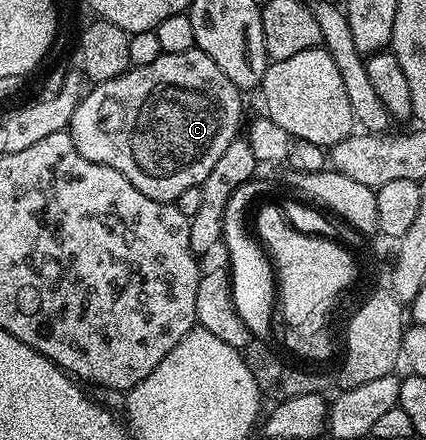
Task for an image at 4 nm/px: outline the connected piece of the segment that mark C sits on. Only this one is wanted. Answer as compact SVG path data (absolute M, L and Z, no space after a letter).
M196 48L187 52L161 54L159 60L151 60L151 64L132 67L126 74L115 76L115 80L96 83L92 89L82 97L81 102L75 108L75 116L71 116L67 131L75 148L79 150L79 156L83 156L95 164L107 164L107 168L115 168L115 172L123 172L123 176L127 176L127 180L131 180L131 184L135 184L135 188L139 188L139 192L143 192L143 196L156 202L176 203L177 198L183 196L183 192L187 192L187 188L201 186L203 180L207 180L207 175L211 173L211 168L215 168L219 156L223 156L227 144L231 144L239 137L240 130L237 129L241 126L242 91L238 90L235 84L231 84L231 80L227 80L227 76L223 76L223 72L219 72L219 64L215 64L215 60L211 60L211 56L207 56L202 50Z

